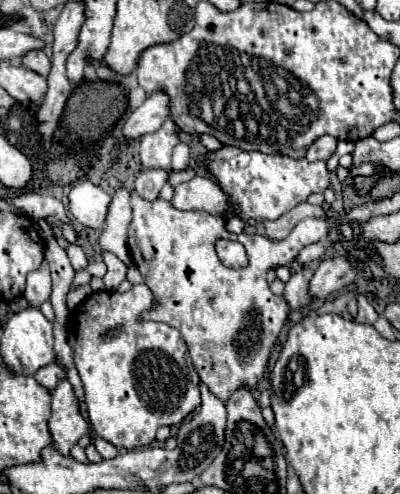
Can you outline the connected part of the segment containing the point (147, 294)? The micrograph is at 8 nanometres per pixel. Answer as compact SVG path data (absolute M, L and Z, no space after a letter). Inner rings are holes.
M136 284L122 294L116 290L104 290L88 296L76 310L72 310L72 316L68 320L68 344L74 352L74 366L84 384L86 406L94 434L124 450L150 446L160 426L180 424L200 404L200 378L190 362L188 348L180 332L170 328L168 324L138 320L138 316L144 310L154 308L154 304L156 298L152 290L146 284ZM106 330L116 332L116 336L104 338Z

